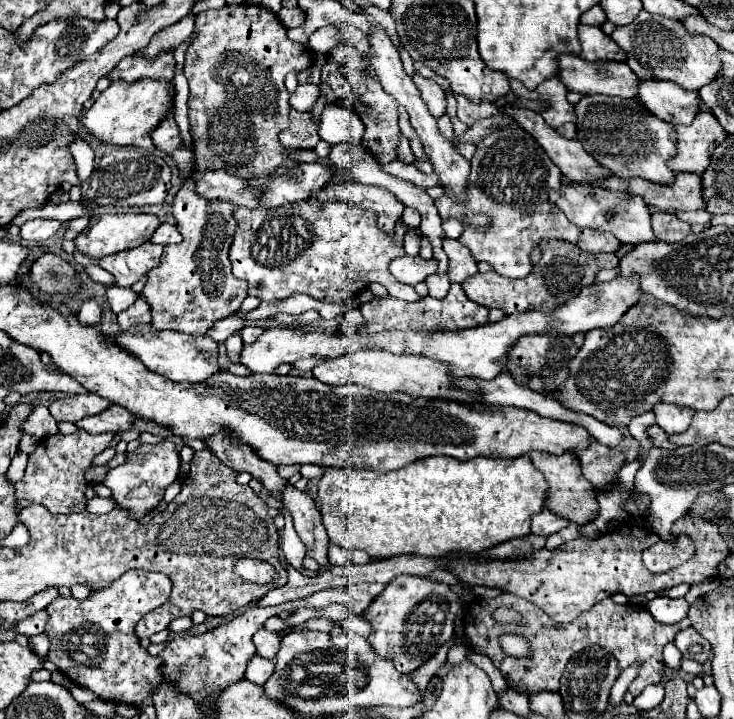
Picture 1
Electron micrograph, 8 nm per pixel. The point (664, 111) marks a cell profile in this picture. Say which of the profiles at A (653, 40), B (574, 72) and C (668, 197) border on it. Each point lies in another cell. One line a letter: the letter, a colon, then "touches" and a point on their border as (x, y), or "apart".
A: touches (670, 81)
B: touches (635, 87)
C: apart

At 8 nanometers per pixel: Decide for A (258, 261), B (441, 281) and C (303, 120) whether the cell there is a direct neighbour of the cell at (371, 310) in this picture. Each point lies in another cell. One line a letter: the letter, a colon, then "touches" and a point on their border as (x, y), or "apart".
A: touches (404, 299)
B: touches (441, 297)
C: apart

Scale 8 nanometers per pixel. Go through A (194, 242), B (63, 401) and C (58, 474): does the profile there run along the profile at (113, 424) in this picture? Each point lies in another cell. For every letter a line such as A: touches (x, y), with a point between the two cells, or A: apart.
A: apart
B: touches (93, 415)
C: touches (95, 433)

